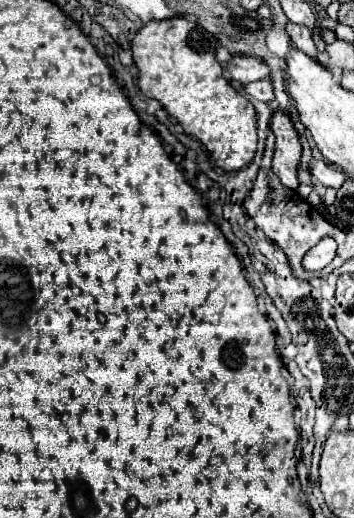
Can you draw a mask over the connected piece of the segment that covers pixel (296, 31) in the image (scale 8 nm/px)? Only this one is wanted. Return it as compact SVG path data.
M290 20L286 22L286 34L290 36L292 44L296 48L300 48L302 52L308 52L308 56L316 56L318 58L318 50L312 42L312 32L304 26L304 24L292 24Z

